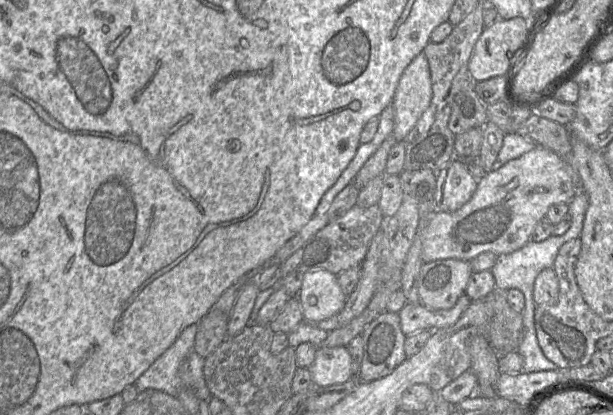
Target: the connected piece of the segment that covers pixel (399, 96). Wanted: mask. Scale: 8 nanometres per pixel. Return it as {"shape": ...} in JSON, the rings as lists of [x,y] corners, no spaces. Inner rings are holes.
{"shape":[[[422,51],[404,70],[393,98],[392,135],[402,142],[430,105],[432,81],[428,59]]]}

